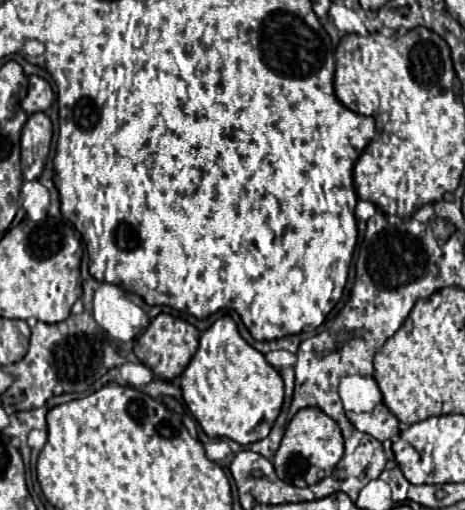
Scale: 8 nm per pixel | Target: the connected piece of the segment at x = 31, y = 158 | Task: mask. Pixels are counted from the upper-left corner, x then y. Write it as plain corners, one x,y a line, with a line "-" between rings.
45,113
29,115
21,133
21,169
27,181
43,173
51,149
51,119

